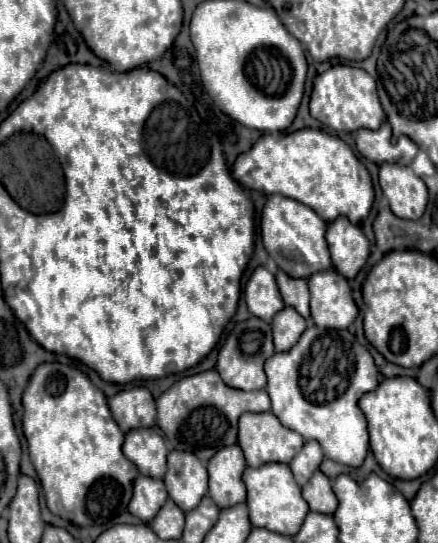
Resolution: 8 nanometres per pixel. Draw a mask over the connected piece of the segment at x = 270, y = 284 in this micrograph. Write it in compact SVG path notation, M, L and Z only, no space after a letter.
M265 266L255 268L251 278L247 280L245 300L247 300L249 312L265 322L271 322L273 316L285 306L277 290L275 276Z

